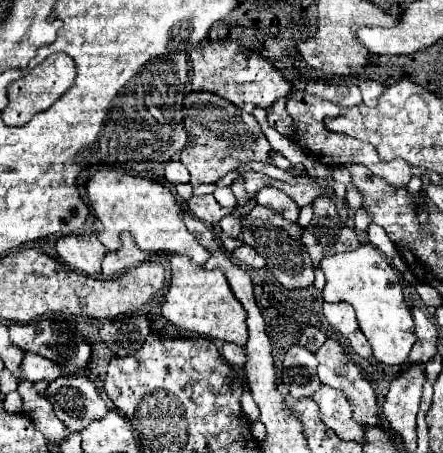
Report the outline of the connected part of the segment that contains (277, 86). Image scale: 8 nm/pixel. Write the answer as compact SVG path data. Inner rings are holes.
M216 41L190 47L188 61L192 65L192 91L204 89L216 93L246 113L252 113L254 107L268 111L274 101L286 97L292 89L292 81L288 81L268 59L234 41Z

